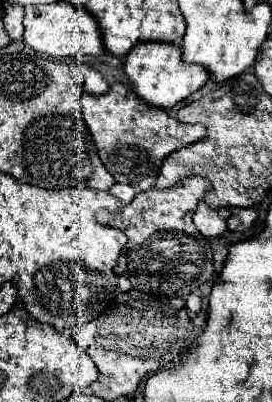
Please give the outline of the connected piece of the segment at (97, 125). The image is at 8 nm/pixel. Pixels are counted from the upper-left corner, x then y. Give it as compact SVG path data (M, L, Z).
M114 83L106 95L82 95L82 113L104 167L118 183L130 183L136 191L156 185L160 165L170 153L206 139L204 125L186 125L162 109L148 107L124 83Z

